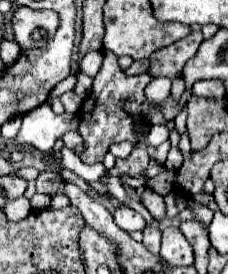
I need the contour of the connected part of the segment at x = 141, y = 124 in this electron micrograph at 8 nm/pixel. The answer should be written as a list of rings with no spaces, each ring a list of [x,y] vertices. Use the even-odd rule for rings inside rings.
[[[103,49],[103,57],[105,57],[103,67],[93,79],[93,91],[89,95],[89,101],[93,103],[83,103],[81,107],[81,137],[85,139],[85,151],[81,153],[81,161],[87,165],[103,161],[111,143],[121,143],[121,141],[135,143],[138,132],[149,130],[150,124],[147,118],[153,107],[160,108],[166,121],[173,121],[192,96],[192,89],[186,89],[179,101],[174,100],[171,95],[162,103],[149,101],[143,95],[143,89],[149,83],[147,73],[127,75],[119,67],[117,55],[111,53],[109,49]]]

